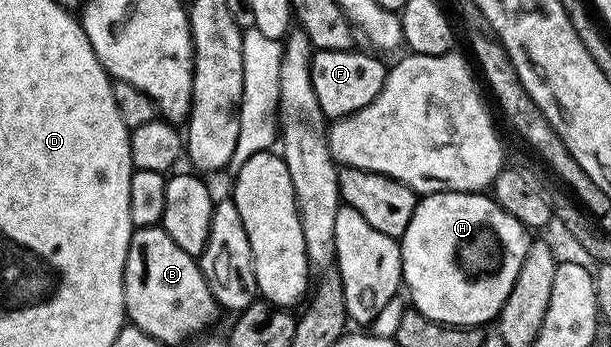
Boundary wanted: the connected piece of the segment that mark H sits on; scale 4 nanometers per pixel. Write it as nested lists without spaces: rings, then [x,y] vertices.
[[[488,192],[476,193],[426,193],[420,198],[415,207],[415,215],[411,215],[411,223],[407,223],[407,231],[399,238],[401,246],[401,275],[408,300],[412,308],[416,309],[427,319],[438,321],[441,325],[479,325],[484,326],[485,321],[492,322],[500,313],[503,303],[507,303],[507,295],[511,295],[511,287],[515,287],[515,279],[519,279],[519,267],[523,267],[523,259],[527,259],[527,251],[531,244],[530,230],[526,229],[515,215],[507,215],[503,207],[494,201]]]

